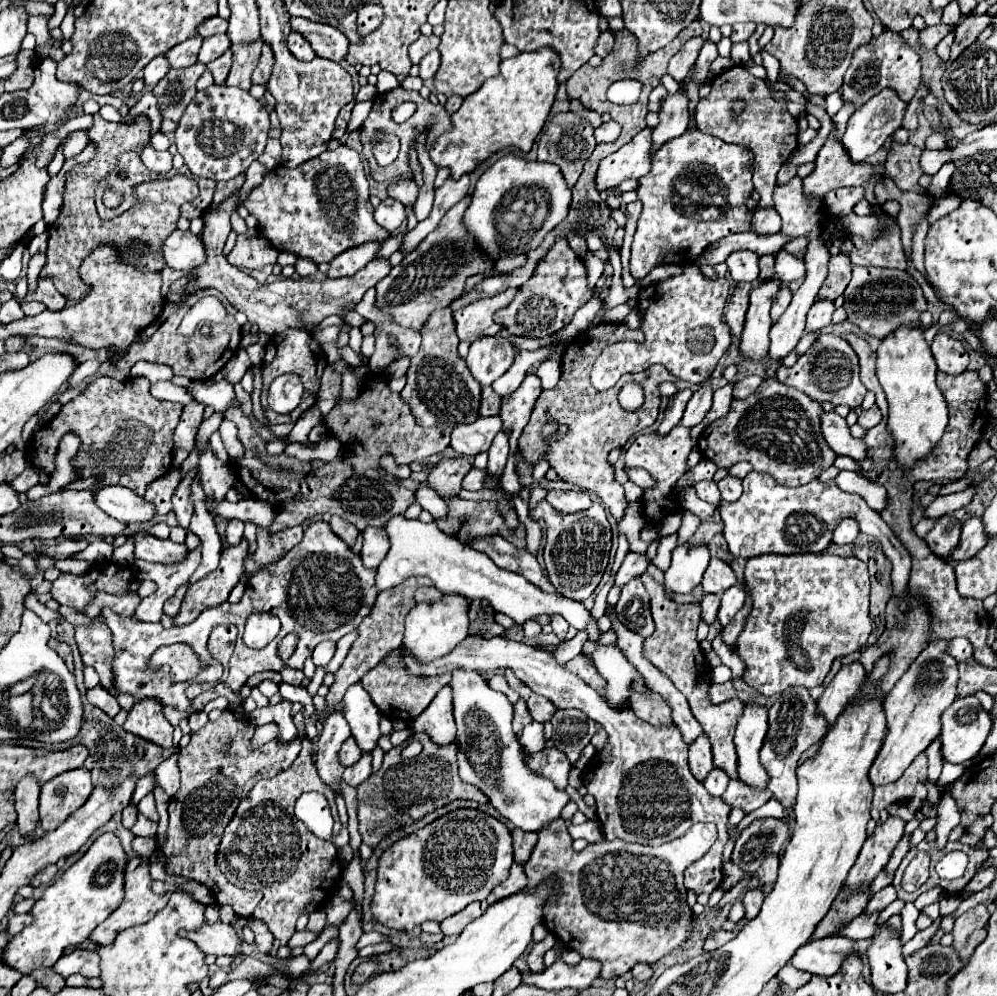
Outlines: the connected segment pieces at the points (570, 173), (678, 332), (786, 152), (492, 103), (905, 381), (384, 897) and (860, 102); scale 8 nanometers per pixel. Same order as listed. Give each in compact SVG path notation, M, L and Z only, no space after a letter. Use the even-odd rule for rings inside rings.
M571 111L557 113L549 121L547 129L541 133L541 141L539 141L539 149L537 149L537 161L555 163L561 169L563 179L567 181L567 185L573 187L577 183L581 171L583 171L585 161L591 157L595 145L597 143L595 143L595 137L593 137L593 127L589 123L585 123L583 117L577 117Z
M697 267L685 269L681 275L649 285L641 291L637 305L643 317L643 343L613 343L603 349L591 371L591 385L611 389L621 375L641 373L651 365L665 365L673 375L689 383L701 385L713 373L717 361L731 345L727 323L723 323L729 299L727 279L705 279Z
M735 65L711 81L711 95L701 99L697 105L697 129L713 135L725 143L745 145L755 155L755 171L753 171L753 185L761 195L759 207L773 205L773 189L777 183L777 171L789 159L789 155L797 149L797 121L785 111L781 113L781 103L771 97L771 91L763 83L763 79L753 77L743 65ZM743 99L747 103L745 111L739 115L737 121L731 119L731 101Z
M549 47L503 59L501 73L487 79L479 91L465 97L463 105L451 115L451 131L439 135L429 147L431 161L437 167L447 167L451 179L459 179L475 171L497 151L517 149L527 153L551 111L559 87L559 67L561 61Z
M899 327L893 335L881 339L877 349L877 379L889 401L889 431L895 439L895 459L901 467L913 467L921 461L947 429L947 403L935 383L935 359L919 327Z
M457 809L449 815L433 821L421 831L397 841L383 857L379 859L379 875L373 897L373 917L391 929L411 931L425 921L437 921L459 913L473 901L483 901L499 883L503 883L509 875L509 867L513 865L513 839L509 829L477 809Z
M885 29L879 37L873 37L867 45L859 47L853 53L853 59L851 59L851 65L845 73L839 95L841 95L843 103L853 103L855 109L863 107L871 97L875 97L883 89L897 91L899 99L909 103L911 97L915 95L919 83L921 83L921 57L919 57L919 53L913 51L909 47L909 43L899 33Z

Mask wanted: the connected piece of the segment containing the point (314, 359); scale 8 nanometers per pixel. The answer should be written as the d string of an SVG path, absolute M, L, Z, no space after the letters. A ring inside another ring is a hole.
M287 329L275 335L273 340L268 347L265 347L265 356L261 365L264 393L261 393L262 407L264 412L267 413L267 419L269 419L271 425L282 423L295 424L309 407L315 405L317 391L319 391L319 377L321 377L321 371L327 365L327 359L325 359L323 353L319 353L321 345L317 343L317 339L309 331L305 331L305 329ZM283 373L295 373L295 375L299 375L301 383L305 387L305 393L303 393L303 401L301 401L297 409L286 415L277 415L275 411L269 409L267 393L271 383L273 383L273 379L279 377L279 375L283 375Z

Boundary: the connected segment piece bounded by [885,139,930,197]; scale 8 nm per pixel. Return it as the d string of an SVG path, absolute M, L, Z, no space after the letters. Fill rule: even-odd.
M893 139L885 161L885 175L891 177L901 191L915 191L930 197L926 188L917 185L917 179L921 175L919 161L922 152L911 143L899 143Z

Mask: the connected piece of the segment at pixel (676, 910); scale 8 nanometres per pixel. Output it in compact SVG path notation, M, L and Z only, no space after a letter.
M555 819L539 831L539 841L523 865L527 875L525 889L535 893L541 883L555 877L561 883L561 897L545 903L545 927L567 949L577 951L585 959L599 959L599 979L615 979L637 963L657 963L691 935L693 913L685 901L679 863L695 863L715 839L717 829L713 823L697 823L683 837L661 847L603 839L575 853L565 821Z

